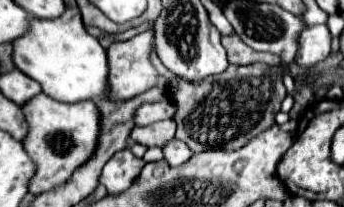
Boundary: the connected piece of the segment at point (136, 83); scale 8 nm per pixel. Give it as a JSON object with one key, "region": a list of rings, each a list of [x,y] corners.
{"region":[[[146,30],[126,42],[114,42],[108,48],[108,66],[110,66],[110,84],[112,84],[112,92],[110,98],[112,100],[130,100],[136,94],[142,94],[150,88],[154,88],[158,84],[160,72],[152,66],[152,52],[154,52],[154,32]]]}

